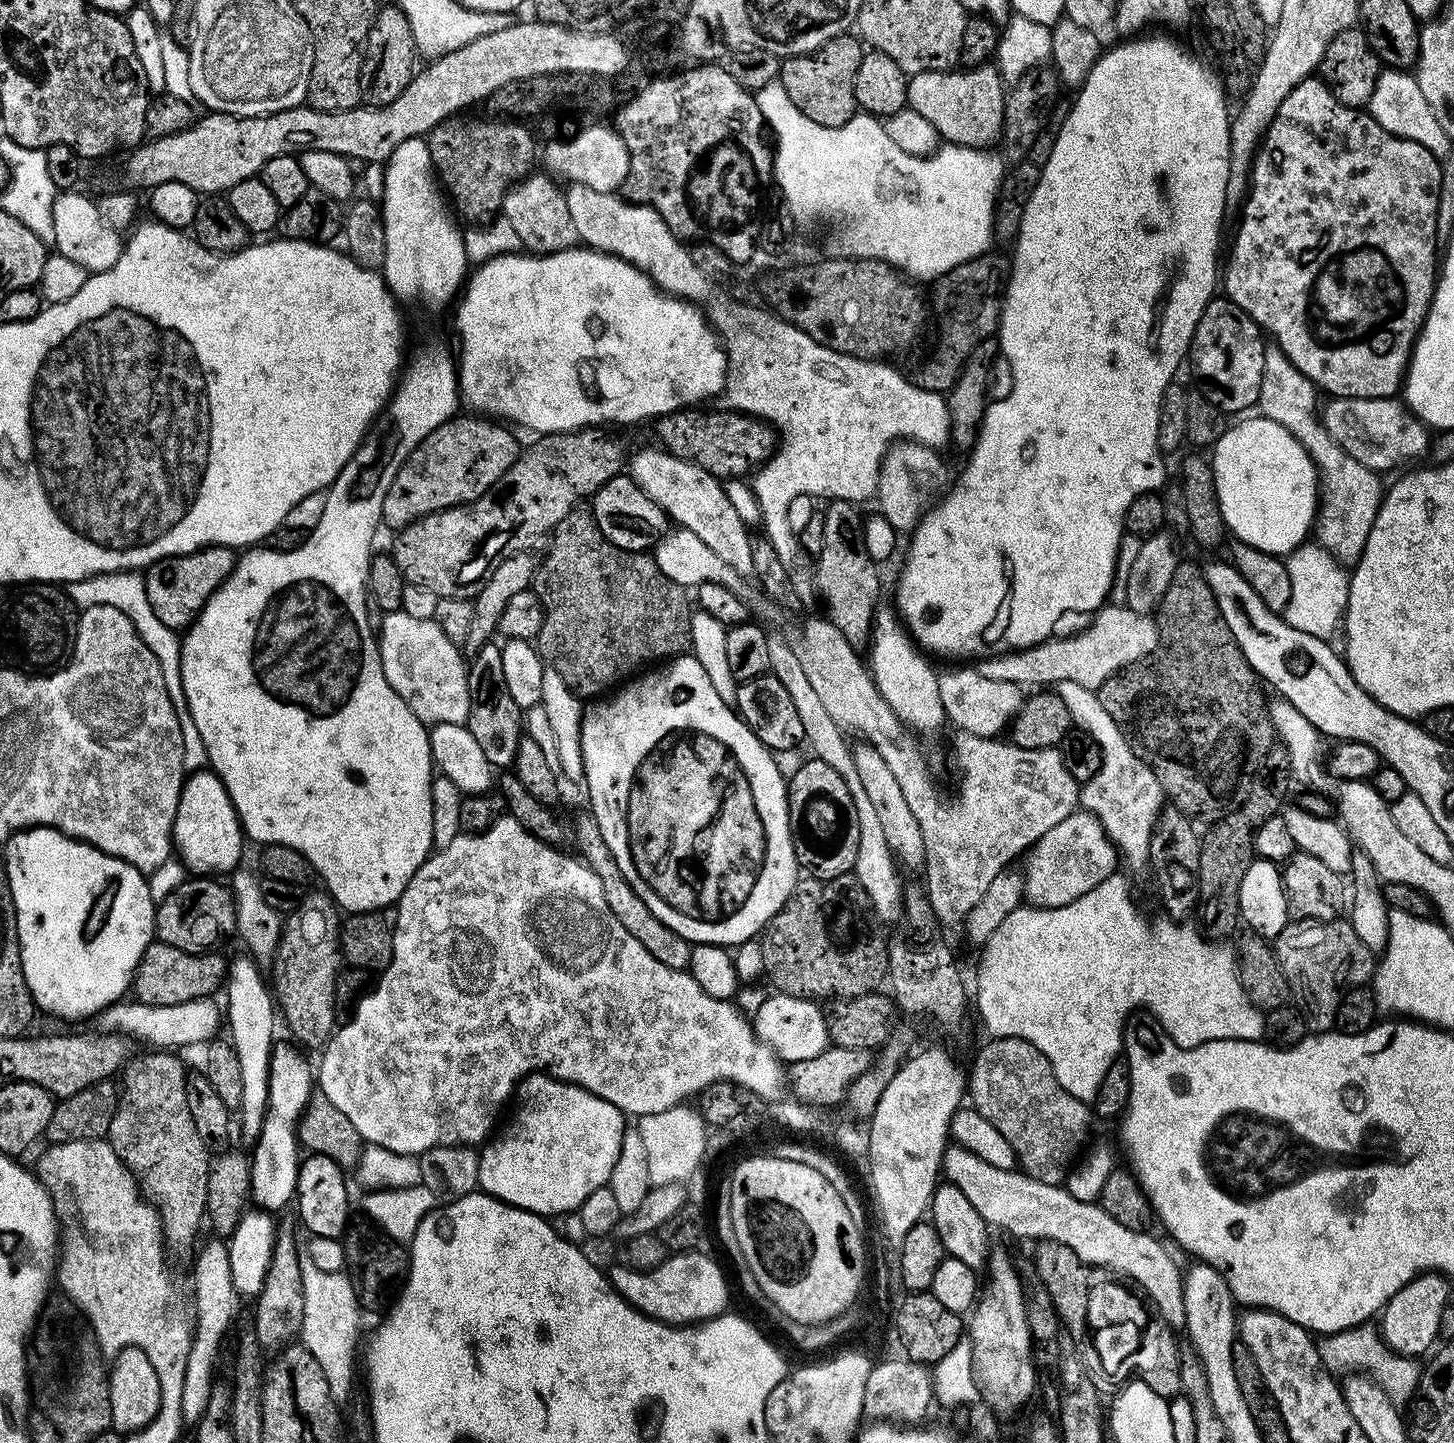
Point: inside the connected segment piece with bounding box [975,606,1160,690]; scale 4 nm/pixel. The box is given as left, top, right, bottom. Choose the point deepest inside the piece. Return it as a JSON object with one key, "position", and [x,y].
{"position":[1116,637]}

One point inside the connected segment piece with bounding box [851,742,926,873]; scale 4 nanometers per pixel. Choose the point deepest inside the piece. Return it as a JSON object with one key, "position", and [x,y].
{"position":[903,835]}

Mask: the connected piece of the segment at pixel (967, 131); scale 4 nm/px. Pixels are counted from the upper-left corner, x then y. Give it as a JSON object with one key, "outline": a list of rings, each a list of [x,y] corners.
{"outline":[[[989,62],[977,68],[946,72],[917,72],[908,76],[908,103],[934,130],[941,141],[965,144],[967,148],[995,145],[1004,125],[1004,98],[1006,84],[997,65]]]}

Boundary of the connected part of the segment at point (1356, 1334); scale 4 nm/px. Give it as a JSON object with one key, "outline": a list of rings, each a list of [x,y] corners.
{"outline":[[[1361,1326],[1347,1328],[1345,1332],[1333,1332],[1325,1335],[1319,1341],[1318,1347],[1320,1359],[1324,1361],[1325,1368],[1336,1374],[1341,1374],[1340,1372],[1367,1374],[1392,1400],[1403,1402],[1411,1392],[1413,1395],[1417,1391],[1422,1371],[1421,1365],[1415,1359],[1396,1355],[1375,1327]]]}

